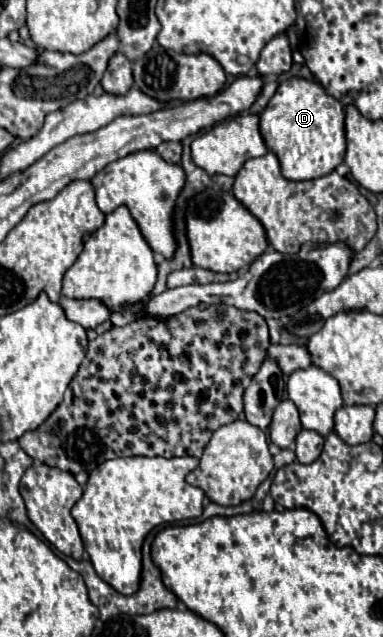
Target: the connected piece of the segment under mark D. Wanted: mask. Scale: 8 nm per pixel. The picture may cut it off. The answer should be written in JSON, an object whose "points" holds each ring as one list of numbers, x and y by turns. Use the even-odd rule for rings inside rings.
{"points":[[289,78,279,84,259,120,261,136,279,158,287,180,315,180,333,172,345,158,345,110,315,80]]}

